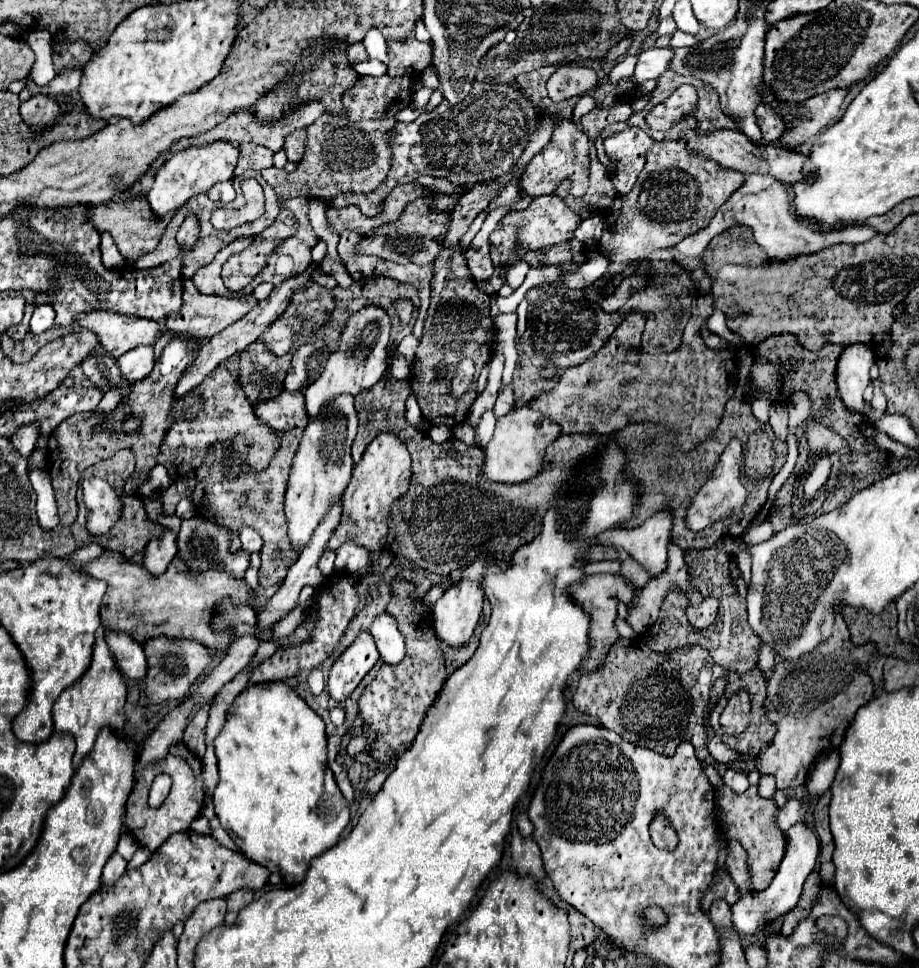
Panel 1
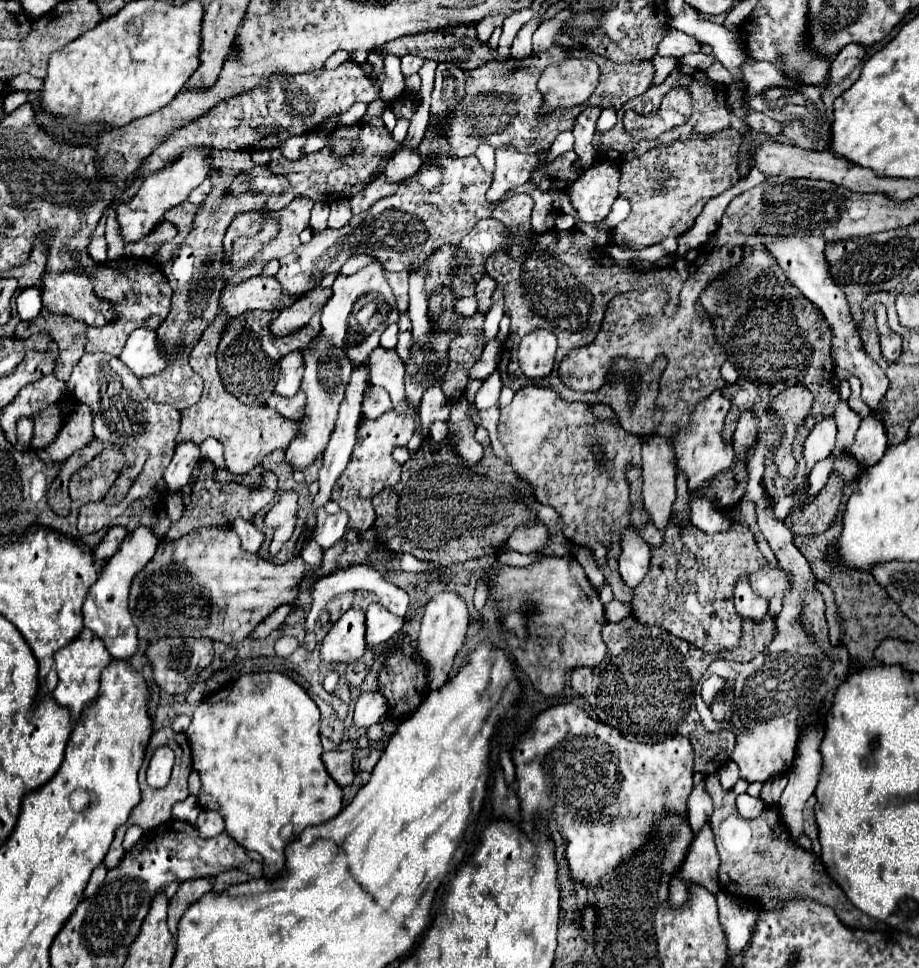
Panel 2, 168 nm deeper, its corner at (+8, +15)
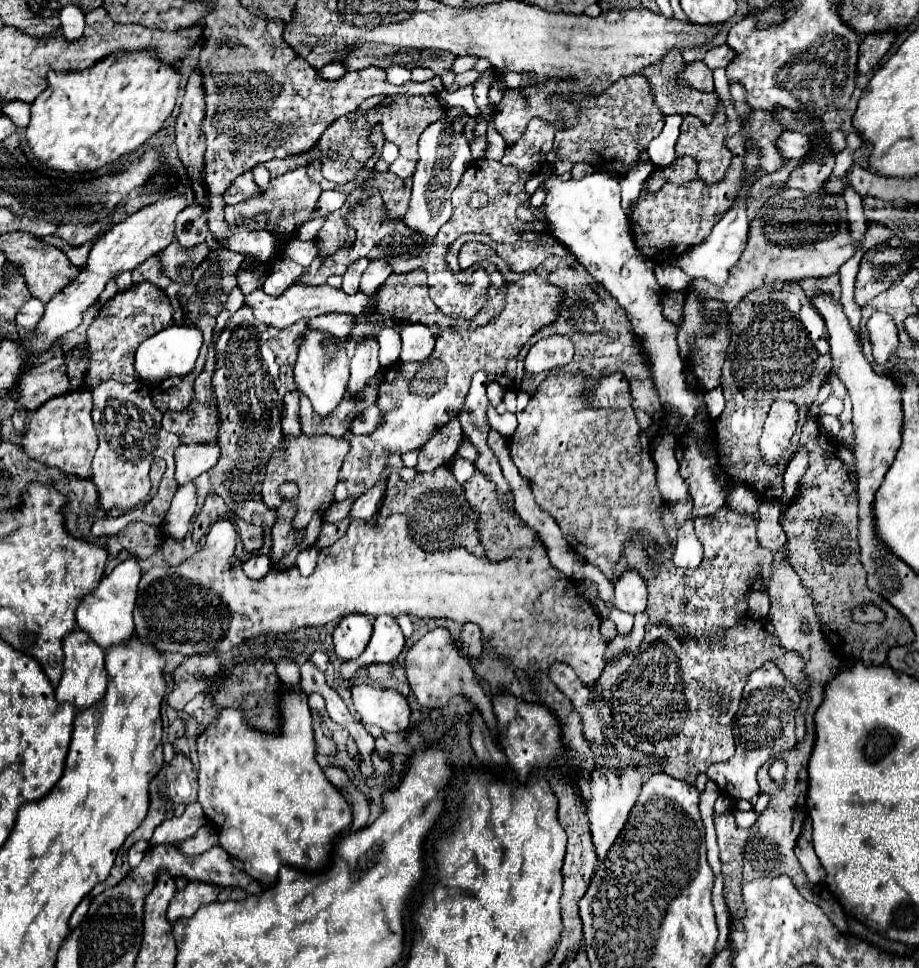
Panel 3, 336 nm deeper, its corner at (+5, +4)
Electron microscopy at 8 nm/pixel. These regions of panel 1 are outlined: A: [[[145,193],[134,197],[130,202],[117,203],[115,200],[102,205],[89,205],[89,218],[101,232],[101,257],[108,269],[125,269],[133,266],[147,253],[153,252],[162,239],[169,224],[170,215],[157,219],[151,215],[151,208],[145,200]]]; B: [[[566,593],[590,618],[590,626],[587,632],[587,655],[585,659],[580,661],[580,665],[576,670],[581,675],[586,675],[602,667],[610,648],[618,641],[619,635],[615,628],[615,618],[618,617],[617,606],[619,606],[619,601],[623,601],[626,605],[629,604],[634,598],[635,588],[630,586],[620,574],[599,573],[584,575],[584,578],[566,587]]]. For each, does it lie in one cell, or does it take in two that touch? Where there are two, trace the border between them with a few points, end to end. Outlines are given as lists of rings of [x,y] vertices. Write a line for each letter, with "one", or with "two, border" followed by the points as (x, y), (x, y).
A: two, border (101, 233), (106, 231), (111, 235), (117, 250), (129, 265)
B: one

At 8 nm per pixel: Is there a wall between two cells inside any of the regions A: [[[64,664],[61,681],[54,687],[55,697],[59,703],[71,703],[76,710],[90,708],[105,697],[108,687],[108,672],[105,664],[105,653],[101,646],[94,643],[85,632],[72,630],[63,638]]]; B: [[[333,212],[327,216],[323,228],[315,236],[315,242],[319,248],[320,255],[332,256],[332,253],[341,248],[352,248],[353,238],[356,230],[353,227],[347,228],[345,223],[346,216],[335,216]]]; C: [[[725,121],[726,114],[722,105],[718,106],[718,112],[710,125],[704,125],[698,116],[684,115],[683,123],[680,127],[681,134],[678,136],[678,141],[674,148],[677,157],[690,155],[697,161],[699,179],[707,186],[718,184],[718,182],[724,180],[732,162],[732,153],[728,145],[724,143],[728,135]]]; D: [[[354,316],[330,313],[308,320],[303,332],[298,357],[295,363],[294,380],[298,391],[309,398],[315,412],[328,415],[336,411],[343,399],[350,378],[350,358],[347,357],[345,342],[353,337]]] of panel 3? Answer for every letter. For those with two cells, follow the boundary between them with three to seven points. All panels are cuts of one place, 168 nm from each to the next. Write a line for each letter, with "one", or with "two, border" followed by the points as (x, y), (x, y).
A: one
B: one
C: one
D: two, border (307, 327), (329, 331), (344, 342)

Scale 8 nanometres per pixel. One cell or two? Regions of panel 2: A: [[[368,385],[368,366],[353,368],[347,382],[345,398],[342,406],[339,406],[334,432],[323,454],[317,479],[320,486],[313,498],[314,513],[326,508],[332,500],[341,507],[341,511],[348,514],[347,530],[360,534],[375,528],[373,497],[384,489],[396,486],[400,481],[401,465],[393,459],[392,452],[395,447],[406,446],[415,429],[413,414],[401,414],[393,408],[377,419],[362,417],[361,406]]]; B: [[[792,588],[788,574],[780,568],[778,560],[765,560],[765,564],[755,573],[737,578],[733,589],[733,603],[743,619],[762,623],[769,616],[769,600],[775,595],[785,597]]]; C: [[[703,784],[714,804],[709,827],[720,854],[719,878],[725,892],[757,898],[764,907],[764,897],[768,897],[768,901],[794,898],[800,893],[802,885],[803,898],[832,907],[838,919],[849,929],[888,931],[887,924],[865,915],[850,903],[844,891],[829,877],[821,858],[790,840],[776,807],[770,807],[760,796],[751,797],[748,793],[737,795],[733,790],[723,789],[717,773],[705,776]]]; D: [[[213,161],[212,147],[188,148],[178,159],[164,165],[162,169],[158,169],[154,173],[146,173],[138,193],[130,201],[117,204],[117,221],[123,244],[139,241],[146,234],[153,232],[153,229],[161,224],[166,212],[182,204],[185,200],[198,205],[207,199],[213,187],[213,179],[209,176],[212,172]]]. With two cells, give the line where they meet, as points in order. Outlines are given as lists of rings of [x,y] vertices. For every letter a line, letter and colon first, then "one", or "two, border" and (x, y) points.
A: two, border (362, 417), (357, 424), (356, 437), (347, 465), (331, 490), (331, 499)
B: two, border (749, 576), (749, 586), (768, 600)
C: two, border (737, 795), (735, 799), (736, 809), (743, 818), (754, 818), (760, 812), (769, 808)
D: two, border (209, 176), (189, 193), (186, 197), (187, 199)

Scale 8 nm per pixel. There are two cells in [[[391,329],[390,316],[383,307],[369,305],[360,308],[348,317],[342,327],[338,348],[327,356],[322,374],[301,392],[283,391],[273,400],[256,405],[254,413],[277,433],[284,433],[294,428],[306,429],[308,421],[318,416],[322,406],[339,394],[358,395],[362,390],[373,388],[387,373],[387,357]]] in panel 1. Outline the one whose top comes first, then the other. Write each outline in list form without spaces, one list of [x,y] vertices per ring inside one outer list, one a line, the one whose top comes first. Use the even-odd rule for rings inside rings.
[[[377,305],[362,307],[348,317],[339,335],[338,348],[327,356],[322,374],[312,385],[303,389],[308,417],[315,419],[322,406],[339,394],[351,394],[356,397],[362,390],[373,388],[374,384],[380,381],[388,372],[391,329],[393,326],[390,316],[383,307]]]
[[[283,391],[277,398],[256,405],[254,413],[277,433],[306,429],[311,419],[306,412],[303,391]]]

